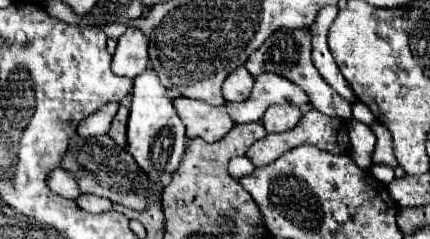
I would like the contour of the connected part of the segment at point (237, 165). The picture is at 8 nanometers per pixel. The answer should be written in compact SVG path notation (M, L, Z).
M232 157L230 163L228 163L228 171L230 175L234 175L236 179L248 175L250 171L254 171L254 165L246 159L246 157Z

